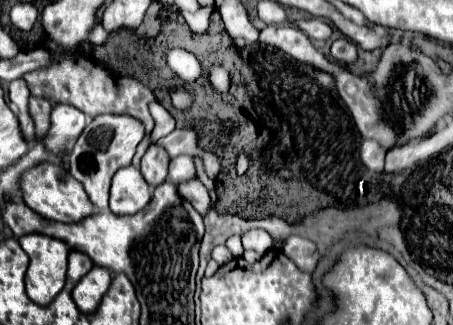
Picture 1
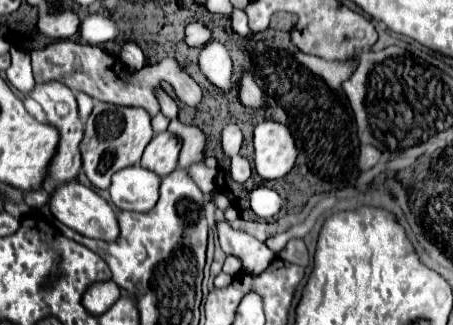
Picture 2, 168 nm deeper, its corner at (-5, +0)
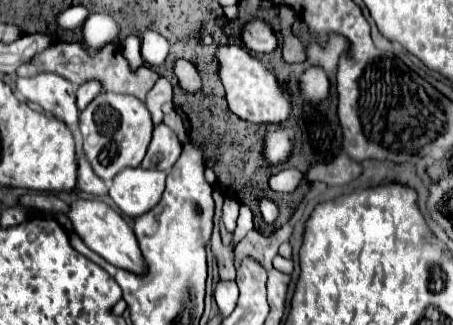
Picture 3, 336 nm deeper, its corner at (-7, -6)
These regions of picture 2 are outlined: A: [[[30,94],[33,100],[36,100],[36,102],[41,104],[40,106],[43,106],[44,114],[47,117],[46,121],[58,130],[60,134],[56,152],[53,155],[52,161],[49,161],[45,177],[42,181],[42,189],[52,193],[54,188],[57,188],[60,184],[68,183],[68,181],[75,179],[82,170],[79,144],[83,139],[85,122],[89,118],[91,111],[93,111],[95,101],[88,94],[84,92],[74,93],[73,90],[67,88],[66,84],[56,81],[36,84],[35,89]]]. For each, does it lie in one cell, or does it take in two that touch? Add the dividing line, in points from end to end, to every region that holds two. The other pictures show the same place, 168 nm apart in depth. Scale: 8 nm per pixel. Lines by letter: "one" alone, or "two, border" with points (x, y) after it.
A: two, border (75, 93), (77, 113), (84, 122)

